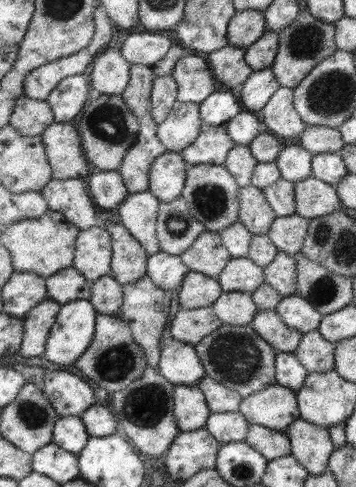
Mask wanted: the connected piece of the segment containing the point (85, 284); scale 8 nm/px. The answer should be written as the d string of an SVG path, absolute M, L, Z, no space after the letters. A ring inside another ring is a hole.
M70 266L47 278L48 298L61 305L75 300L91 300L95 281L88 280L76 267Z

